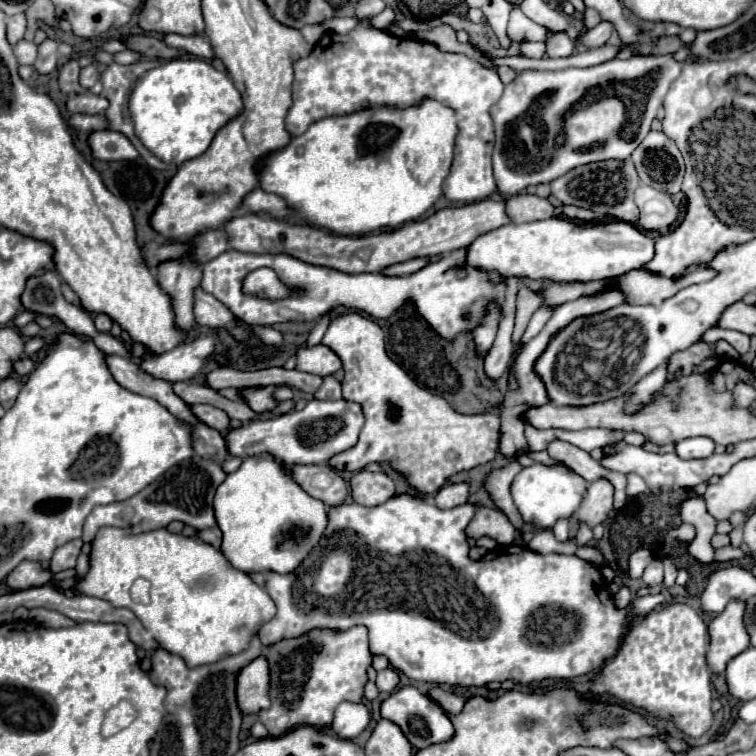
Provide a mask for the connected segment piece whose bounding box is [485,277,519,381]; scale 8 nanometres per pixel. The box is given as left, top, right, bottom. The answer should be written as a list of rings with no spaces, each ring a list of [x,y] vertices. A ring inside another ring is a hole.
[[[507,277],[507,299],[505,299],[505,313],[503,319],[499,323],[499,331],[495,337],[495,343],[491,347],[491,351],[485,357],[485,373],[489,379],[497,381],[505,375],[509,361],[511,361],[511,351],[513,351],[513,343],[511,343],[511,333],[513,333],[513,319],[515,319],[515,295],[519,289],[519,281],[515,281],[515,277]]]

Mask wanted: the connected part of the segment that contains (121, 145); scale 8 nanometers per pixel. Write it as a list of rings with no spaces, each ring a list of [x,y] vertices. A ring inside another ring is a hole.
[[[93,131],[87,139],[95,159],[103,161],[131,161],[137,157],[131,141],[119,131]]]

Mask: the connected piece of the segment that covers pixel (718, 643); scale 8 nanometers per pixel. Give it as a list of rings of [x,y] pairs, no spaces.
[[[731,599],[723,613],[711,619],[709,623],[709,653],[707,663],[713,673],[725,671],[725,665],[731,657],[739,655],[749,647],[749,633],[743,625],[745,601]]]

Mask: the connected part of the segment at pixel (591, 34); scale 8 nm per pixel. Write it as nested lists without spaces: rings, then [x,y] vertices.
[[[601,21],[597,27],[593,27],[593,29],[589,29],[587,33],[583,33],[583,35],[579,37],[579,41],[581,41],[585,47],[589,47],[589,49],[601,47],[601,45],[605,45],[605,43],[609,41],[613,29],[615,29],[615,25],[613,25],[611,21]]]

